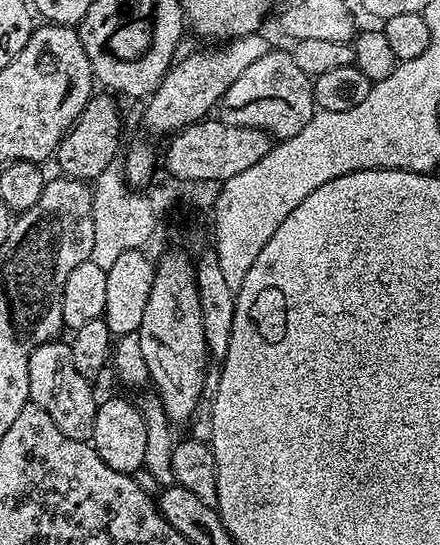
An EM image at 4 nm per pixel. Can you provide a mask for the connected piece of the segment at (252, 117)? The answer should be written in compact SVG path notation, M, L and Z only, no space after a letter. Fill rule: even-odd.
M277 48L263 55L263 59L255 59L255 63L227 87L219 102L220 120L239 127L259 127L274 139L299 135L314 112L311 78L295 63L292 52L285 50L284 53Z

